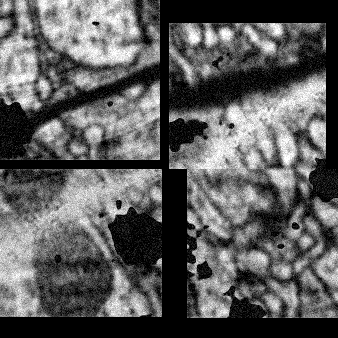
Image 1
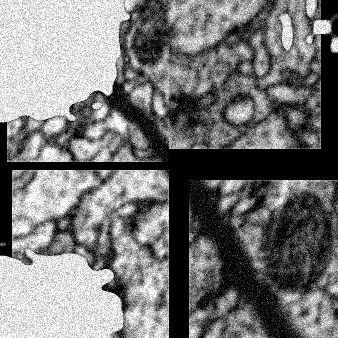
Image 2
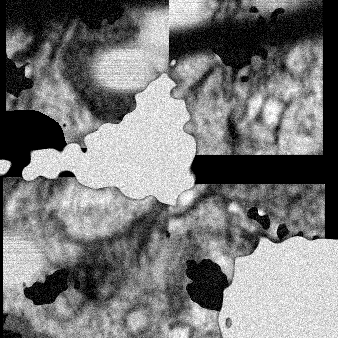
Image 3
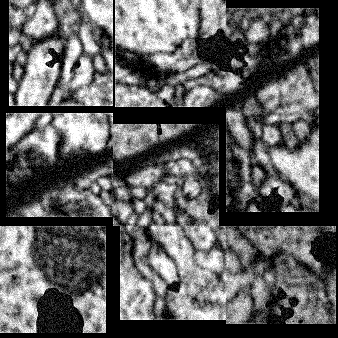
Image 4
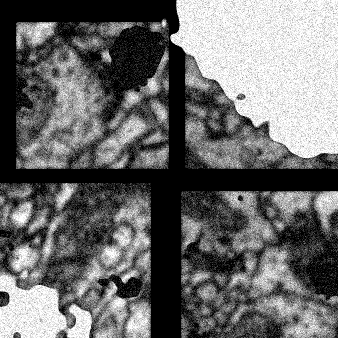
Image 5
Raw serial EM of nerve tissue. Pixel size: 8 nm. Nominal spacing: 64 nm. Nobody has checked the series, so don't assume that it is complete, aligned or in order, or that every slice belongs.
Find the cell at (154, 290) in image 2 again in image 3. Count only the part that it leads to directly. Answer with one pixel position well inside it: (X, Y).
(305, 137)

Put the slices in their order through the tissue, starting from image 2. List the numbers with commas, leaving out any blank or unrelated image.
2, 1, 3, 4, 5

